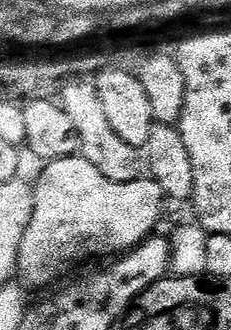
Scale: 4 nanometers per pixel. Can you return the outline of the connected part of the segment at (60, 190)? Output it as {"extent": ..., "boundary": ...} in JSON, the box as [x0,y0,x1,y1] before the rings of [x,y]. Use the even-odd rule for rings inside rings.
{"extent":[18,155,165,289],"boundary":[[[82,155],[48,161],[42,166],[43,174],[39,182],[34,182],[35,206],[33,219],[21,239],[19,248],[18,276],[23,277],[24,286],[32,285],[35,289],[43,289],[51,285],[62,273],[67,273],[71,265],[78,261],[87,261],[90,257],[114,258],[131,249],[136,249],[143,241],[156,232],[155,224],[163,213],[165,198],[159,184],[150,179],[140,179],[129,183],[113,183],[113,179],[105,179],[93,163],[89,163]]]}

